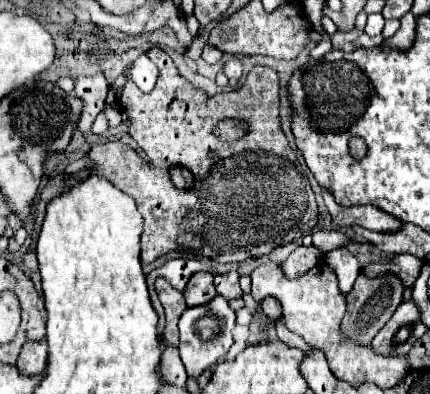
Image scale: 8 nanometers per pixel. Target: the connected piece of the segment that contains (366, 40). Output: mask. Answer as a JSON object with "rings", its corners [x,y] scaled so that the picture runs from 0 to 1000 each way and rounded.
{"rings":[[[840,84],[840,89],[835,89],[826,104],[821,104],[821,114],[863,124],[863,119],[877,119],[877,114],[886,114],[886,104],[891,104],[891,89],[858,91],[849,89],[849,84]]]}

